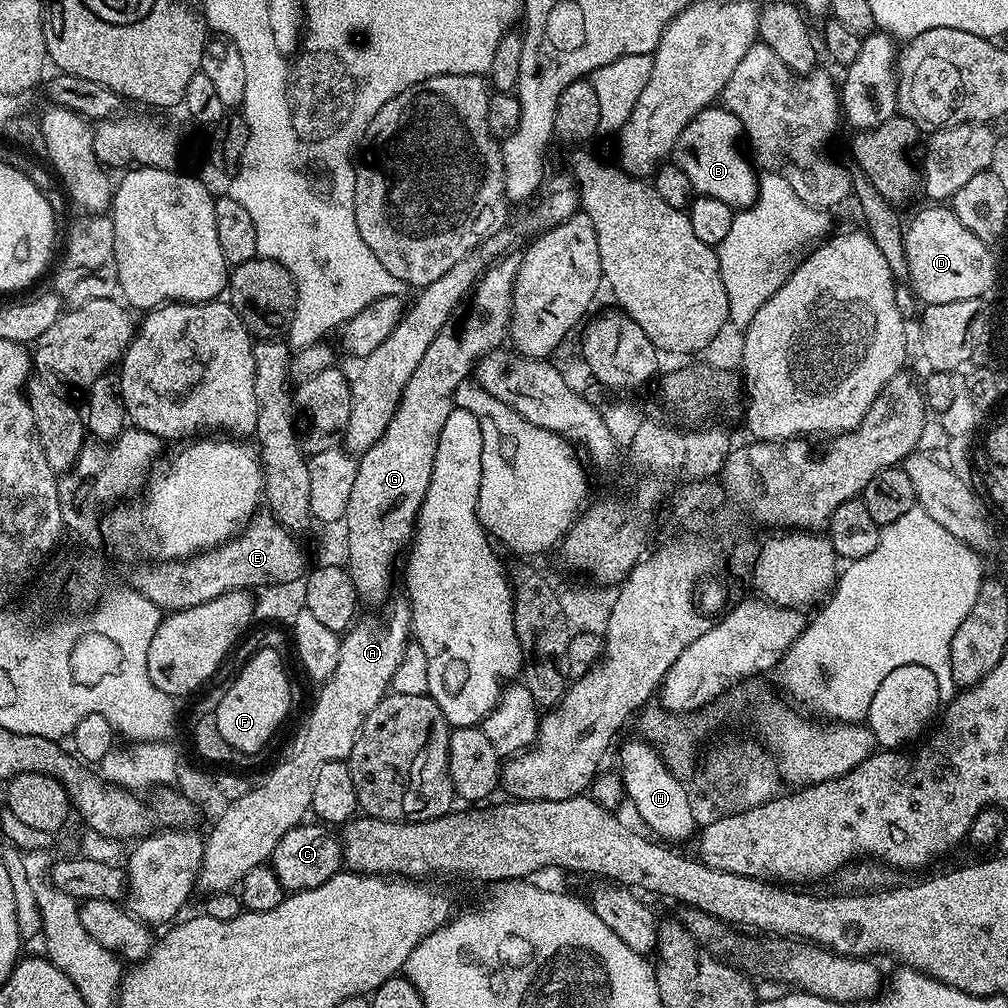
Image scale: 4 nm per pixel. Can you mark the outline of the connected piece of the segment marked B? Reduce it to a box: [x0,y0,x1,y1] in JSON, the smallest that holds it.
[674,106,760,210]

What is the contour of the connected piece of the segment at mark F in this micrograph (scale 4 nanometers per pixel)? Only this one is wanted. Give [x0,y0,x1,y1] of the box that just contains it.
[214,648,292,754]

